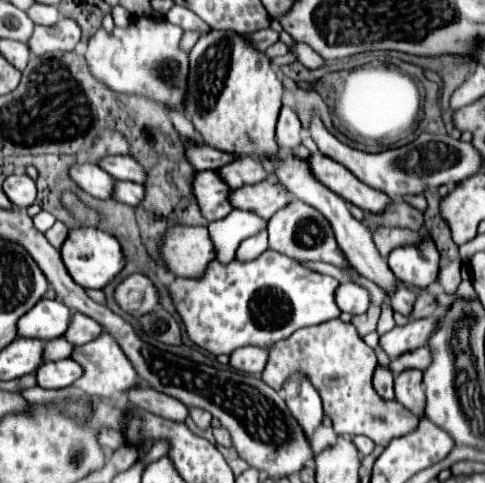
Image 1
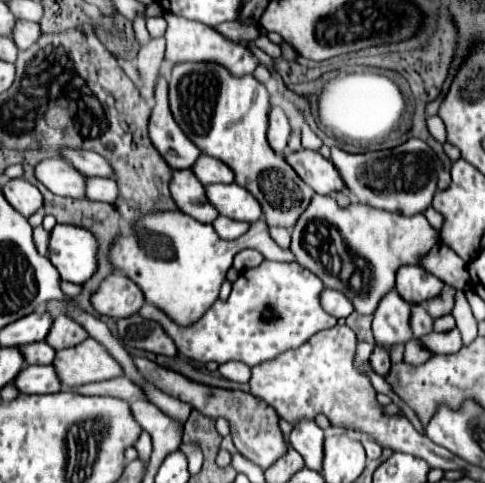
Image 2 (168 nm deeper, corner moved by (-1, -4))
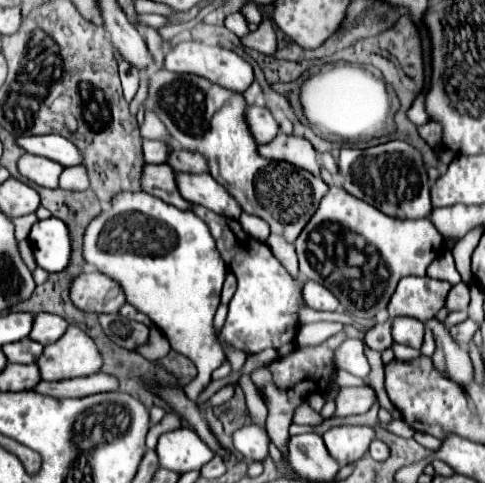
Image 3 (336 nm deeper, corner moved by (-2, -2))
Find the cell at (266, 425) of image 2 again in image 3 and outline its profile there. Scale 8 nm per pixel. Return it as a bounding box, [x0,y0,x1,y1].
[232,423,269,461]

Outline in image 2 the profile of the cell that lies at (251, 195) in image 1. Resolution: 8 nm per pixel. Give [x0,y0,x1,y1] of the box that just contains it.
[204,185,262,223]

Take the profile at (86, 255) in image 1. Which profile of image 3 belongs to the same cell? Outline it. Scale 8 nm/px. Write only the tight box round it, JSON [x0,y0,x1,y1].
[29,217,71,273]

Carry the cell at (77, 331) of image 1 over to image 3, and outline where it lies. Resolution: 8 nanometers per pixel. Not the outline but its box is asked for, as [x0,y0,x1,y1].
[31,313,69,345]

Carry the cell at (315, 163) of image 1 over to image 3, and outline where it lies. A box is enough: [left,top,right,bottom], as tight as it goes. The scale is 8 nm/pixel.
[259,135,321,175]

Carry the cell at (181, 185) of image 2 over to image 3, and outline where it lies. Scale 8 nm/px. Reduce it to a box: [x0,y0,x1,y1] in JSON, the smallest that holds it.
[143,163,193,211]

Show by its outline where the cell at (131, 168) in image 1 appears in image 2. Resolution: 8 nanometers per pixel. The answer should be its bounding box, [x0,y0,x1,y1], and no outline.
[60,147,114,177]

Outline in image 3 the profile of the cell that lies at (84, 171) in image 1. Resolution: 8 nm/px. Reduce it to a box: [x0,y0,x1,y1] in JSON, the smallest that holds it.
[19,155,63,189]

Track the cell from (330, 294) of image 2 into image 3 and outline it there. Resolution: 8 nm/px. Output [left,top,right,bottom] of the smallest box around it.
[303,281,339,311]

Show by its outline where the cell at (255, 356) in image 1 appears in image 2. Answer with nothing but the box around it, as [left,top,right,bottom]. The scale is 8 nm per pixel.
[220,361,250,383]

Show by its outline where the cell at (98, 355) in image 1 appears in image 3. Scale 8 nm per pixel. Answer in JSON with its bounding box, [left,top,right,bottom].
[37,325,103,381]

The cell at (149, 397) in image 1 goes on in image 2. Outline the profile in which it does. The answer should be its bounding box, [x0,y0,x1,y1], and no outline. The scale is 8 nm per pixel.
[70,377,146,401]

